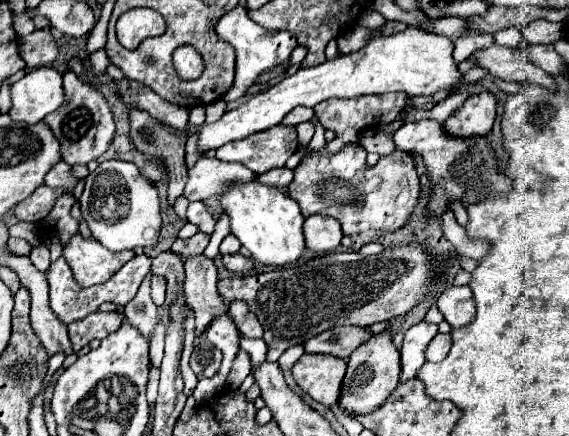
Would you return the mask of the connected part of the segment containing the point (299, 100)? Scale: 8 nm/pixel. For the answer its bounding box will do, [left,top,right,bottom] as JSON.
[198,28,460,152]

